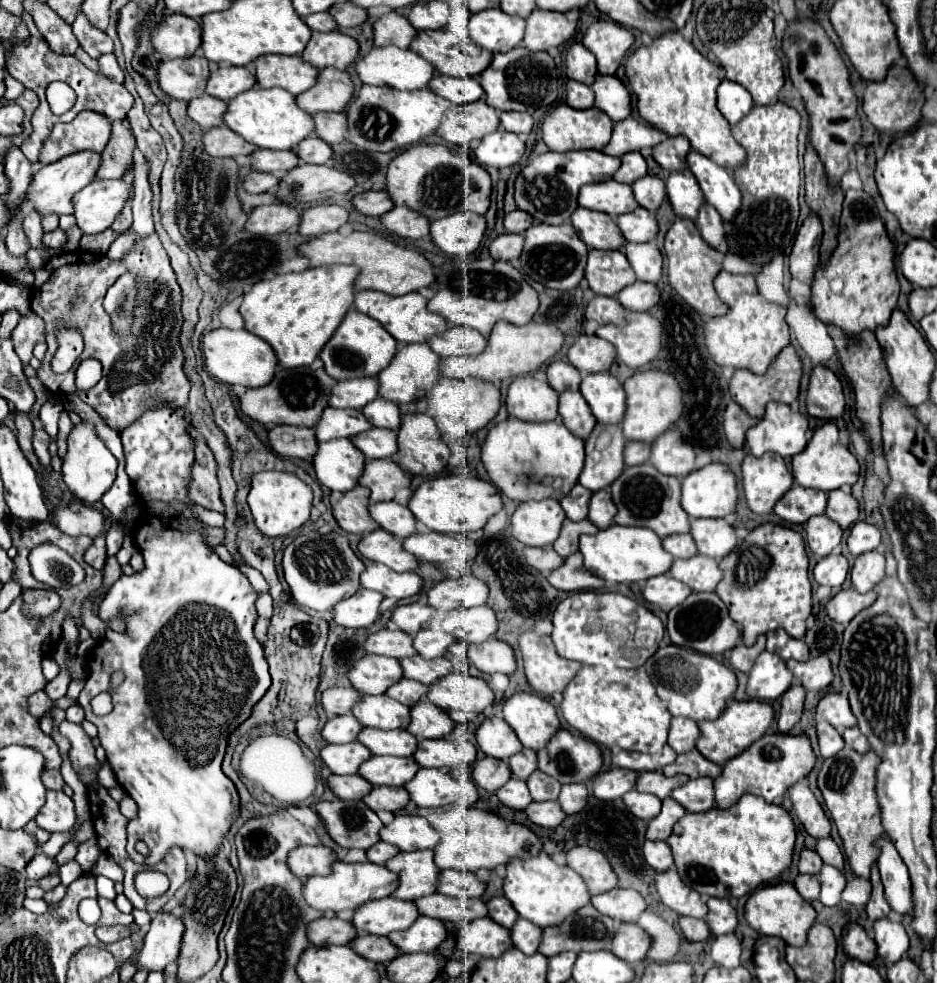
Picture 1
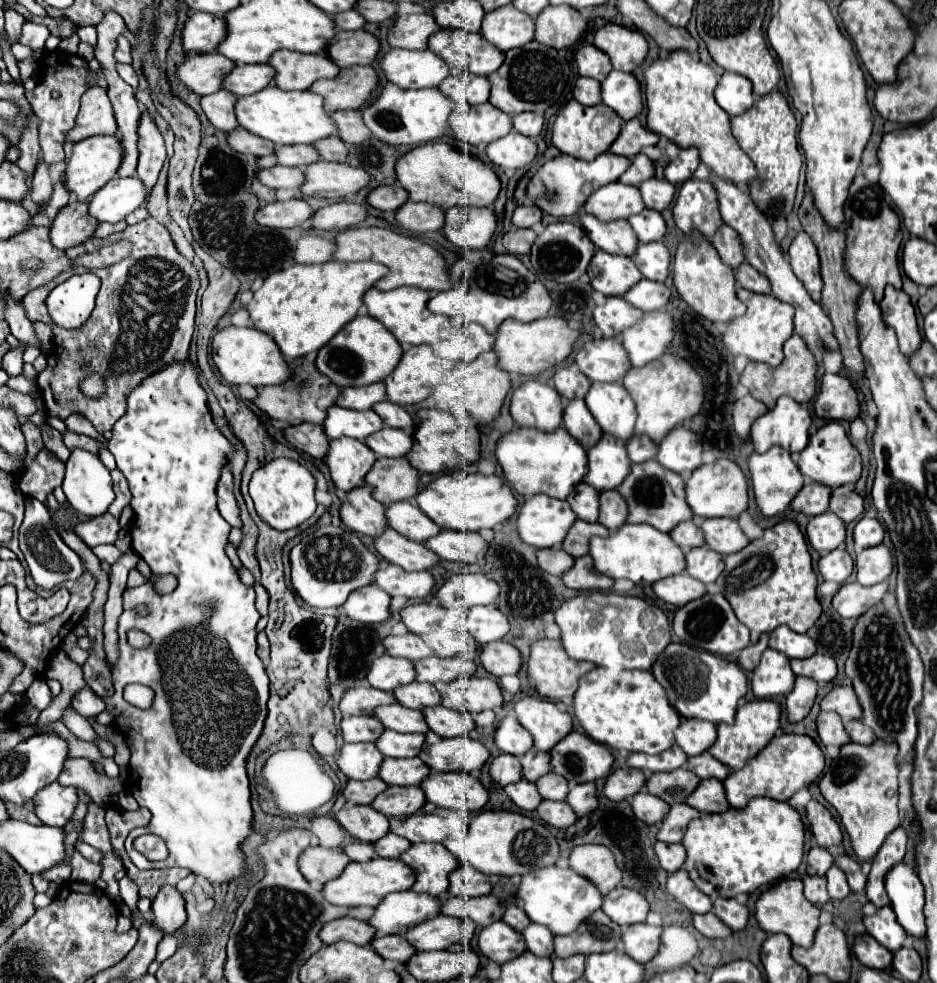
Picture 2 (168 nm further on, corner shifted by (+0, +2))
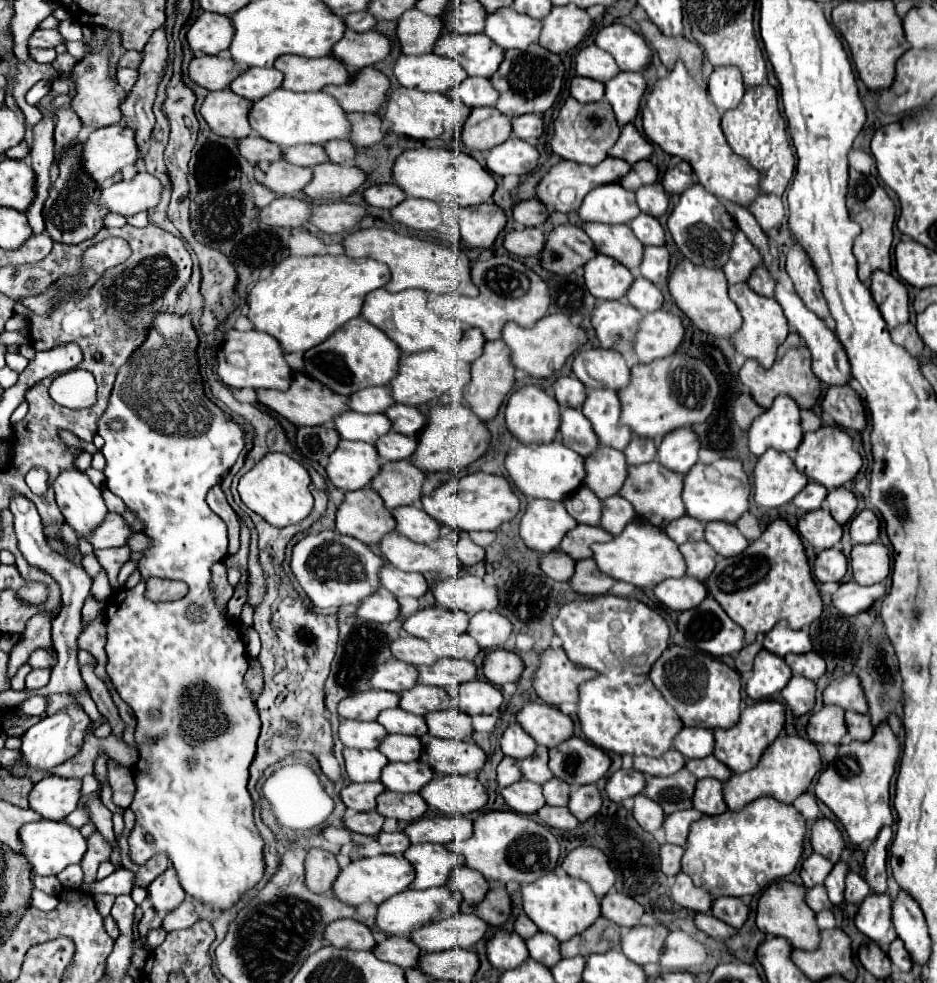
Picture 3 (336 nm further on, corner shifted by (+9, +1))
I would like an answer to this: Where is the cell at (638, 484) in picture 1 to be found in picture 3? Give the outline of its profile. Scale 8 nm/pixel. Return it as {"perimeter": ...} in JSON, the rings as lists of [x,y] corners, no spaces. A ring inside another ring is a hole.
{"perimeter":[[[653,460],[647,464],[629,466],[629,476],[627,476],[623,488],[619,490],[619,496],[623,496],[625,500],[629,500],[633,504],[635,514],[641,520],[651,522],[657,528],[665,528],[669,522],[677,520],[679,516],[685,516],[685,506],[681,500],[681,490],[683,490],[681,482],[683,482],[681,474],[675,474]]]}

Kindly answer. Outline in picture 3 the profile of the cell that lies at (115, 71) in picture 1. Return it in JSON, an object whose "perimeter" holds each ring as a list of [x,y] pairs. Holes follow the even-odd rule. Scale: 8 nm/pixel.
{"perimeter":[[[119,68],[117,70],[117,82],[125,92],[129,92],[129,88],[135,84],[135,80],[137,80],[135,70],[131,70],[131,68]]]}

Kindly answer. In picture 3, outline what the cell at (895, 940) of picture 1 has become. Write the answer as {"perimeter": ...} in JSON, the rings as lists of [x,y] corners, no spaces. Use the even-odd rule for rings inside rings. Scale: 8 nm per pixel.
{"perimeter":[[[869,894],[857,910],[855,926],[879,948],[887,950],[889,944],[897,938],[897,932],[891,924],[891,898],[887,894]]]}

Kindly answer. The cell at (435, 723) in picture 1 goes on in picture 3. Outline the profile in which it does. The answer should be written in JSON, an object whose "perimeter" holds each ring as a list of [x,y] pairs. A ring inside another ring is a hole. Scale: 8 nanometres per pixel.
{"perimeter":[[[457,708],[425,714],[425,722],[427,722],[429,734],[435,738],[467,740],[473,734],[471,716],[467,716],[465,712],[459,712]]]}

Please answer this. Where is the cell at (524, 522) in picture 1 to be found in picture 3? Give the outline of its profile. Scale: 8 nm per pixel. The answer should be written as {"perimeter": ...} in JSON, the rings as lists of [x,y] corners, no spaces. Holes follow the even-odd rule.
{"perimeter":[[[531,500],[519,522],[519,536],[527,548],[547,554],[555,550],[561,538],[575,526],[577,522],[567,514],[563,502]]]}

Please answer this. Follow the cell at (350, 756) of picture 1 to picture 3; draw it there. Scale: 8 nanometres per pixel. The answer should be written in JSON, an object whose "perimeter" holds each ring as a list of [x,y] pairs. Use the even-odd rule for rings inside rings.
{"perimeter":[[[345,748],[343,758],[349,784],[373,784],[373,780],[379,780],[379,774],[387,764],[387,758],[379,750]]]}

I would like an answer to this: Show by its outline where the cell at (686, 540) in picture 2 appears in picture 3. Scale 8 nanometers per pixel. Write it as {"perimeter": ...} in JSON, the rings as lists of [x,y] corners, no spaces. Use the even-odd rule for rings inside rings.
{"perimeter":[[[681,516],[679,520],[671,522],[665,532],[669,534],[669,538],[677,544],[685,544],[685,542],[699,542],[703,540],[703,524],[691,516]]]}

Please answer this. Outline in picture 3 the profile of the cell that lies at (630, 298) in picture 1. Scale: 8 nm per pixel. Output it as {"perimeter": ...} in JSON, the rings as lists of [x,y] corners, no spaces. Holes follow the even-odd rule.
{"perimeter":[[[641,276],[635,278],[635,282],[629,288],[629,292],[625,294],[625,298],[639,312],[655,312],[663,304],[661,290],[655,284],[651,284],[647,278],[641,278]]]}

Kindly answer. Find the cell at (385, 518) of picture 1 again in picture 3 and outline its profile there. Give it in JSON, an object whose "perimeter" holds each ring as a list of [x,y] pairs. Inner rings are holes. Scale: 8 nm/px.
{"perimeter":[[[401,506],[391,510],[395,518],[395,532],[419,542],[419,544],[431,544],[433,540],[439,538],[441,524],[435,522],[431,516],[427,516],[423,510],[415,506]]]}

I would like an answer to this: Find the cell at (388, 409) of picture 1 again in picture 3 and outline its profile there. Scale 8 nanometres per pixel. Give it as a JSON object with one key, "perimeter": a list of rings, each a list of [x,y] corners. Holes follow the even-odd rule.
{"perimeter":[[[393,404],[393,408],[389,408],[385,412],[385,416],[391,420],[393,430],[401,432],[405,436],[415,436],[425,426],[425,416],[417,408],[413,408],[413,406]]]}

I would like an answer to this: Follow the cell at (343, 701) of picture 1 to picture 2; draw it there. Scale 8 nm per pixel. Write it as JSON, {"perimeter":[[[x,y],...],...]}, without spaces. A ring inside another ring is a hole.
{"perimeter":[[[354,687],[348,689],[340,701],[342,715],[374,715],[374,709],[380,705],[396,703],[396,697],[388,691],[374,687]]]}

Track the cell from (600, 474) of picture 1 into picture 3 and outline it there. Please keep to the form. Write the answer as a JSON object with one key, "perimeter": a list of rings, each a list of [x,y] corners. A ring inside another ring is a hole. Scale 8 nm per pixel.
{"perimeter":[[[599,446],[585,458],[585,486],[589,486],[601,500],[619,492],[627,478],[627,462],[623,452]]]}

